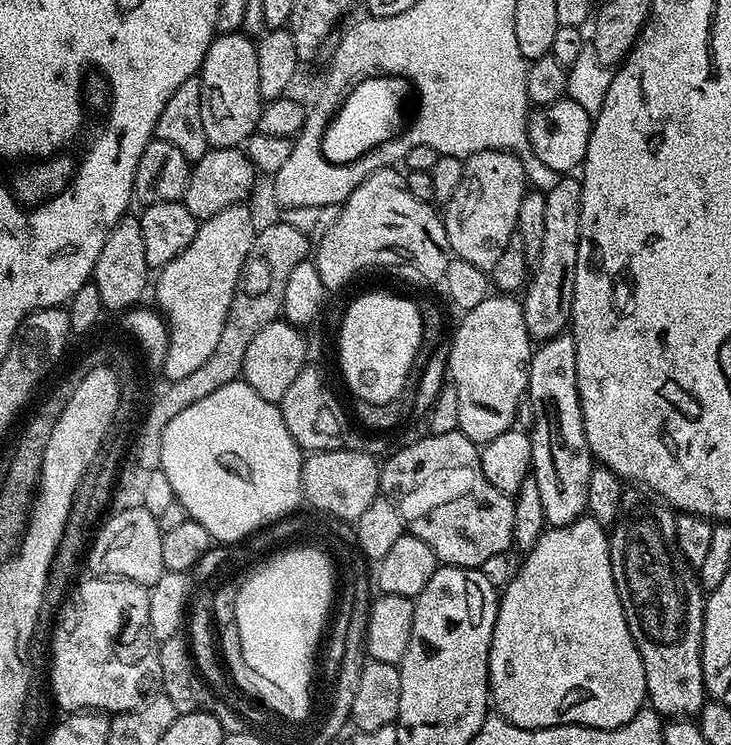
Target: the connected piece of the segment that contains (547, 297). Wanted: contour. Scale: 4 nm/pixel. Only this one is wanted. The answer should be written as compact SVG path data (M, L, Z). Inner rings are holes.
M561 175L558 186L544 193L546 214L545 237L542 238L542 254L531 269L530 279L522 292L526 314L526 330L533 341L543 342L561 335L569 327L572 318L574 274L578 266L580 245L580 219L582 218L582 186L575 175Z

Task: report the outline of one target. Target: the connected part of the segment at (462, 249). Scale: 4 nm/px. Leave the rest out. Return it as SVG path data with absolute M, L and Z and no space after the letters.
M481 147L479 152L475 152L473 156L464 160L464 169L462 170L462 182L458 182L458 190L454 190L454 198L450 198L447 204L442 208L442 219L444 229L446 230L446 238L452 247L452 255L457 260L466 260L473 263L474 266L490 270L498 262L498 258L502 258L502 250L506 250L506 246L510 242L510 238L517 235L516 223L518 222L518 206L522 206L522 198L526 194L526 177L524 174L523 159L516 152L504 152L501 148Z

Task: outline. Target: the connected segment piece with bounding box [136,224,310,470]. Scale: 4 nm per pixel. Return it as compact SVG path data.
M268 224L259 229L246 254L246 262L240 271L240 277L234 290L234 298L230 302L230 314L226 318L226 326L222 326L222 338L218 338L218 347L194 374L186 374L186 378L171 381L152 400L148 413L144 416L144 425L140 428L140 437L136 440L136 460L144 470L159 469L162 462L162 434L166 434L166 426L170 426L170 418L182 414L186 406L194 406L194 402L202 402L206 394L214 394L214 390L222 390L222 386L233 384L242 376L242 358L246 358L246 350L254 334L262 330L270 322L274 322L284 310L284 291L286 278L290 278L294 266L298 262L309 259L310 240L300 228L292 224Z

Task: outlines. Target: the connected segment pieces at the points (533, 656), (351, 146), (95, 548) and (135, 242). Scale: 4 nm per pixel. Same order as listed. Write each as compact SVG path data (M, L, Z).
M587 514L579 516L561 528L545 527L544 533L534 542L534 546L523 553L524 561L520 569L512 576L512 581L499 593L500 609L494 622L494 634L490 642L490 658L488 659L488 690L490 704L506 722L519 728L553 728L563 724L585 724L591 728L621 728L634 714L645 707L648 691L646 690L646 670L642 666L642 658L638 654L638 646L634 646L634 638L630 634L630 626L626 622L626 614L622 610L620 595L614 582L614 570L610 562L609 533L605 525L600 524Z
M400 74L372 76L358 84L325 130L321 150L326 160L335 164L349 164L393 139L403 125L402 104L411 90L408 78Z
M137 506L124 508L110 516L99 525L100 533L87 549L86 564L88 560L91 571L97 576L121 576L124 580L133 580L145 586L156 584L166 570L162 560L164 534L160 531L157 515Z
M125 214L115 226L108 231L106 242L102 246L102 254L98 254L98 262L94 266L90 280L98 286L98 294L102 294L102 302L109 313L120 314L139 305L144 291L150 288L150 269L146 262L146 246L142 242L142 226L136 214Z

